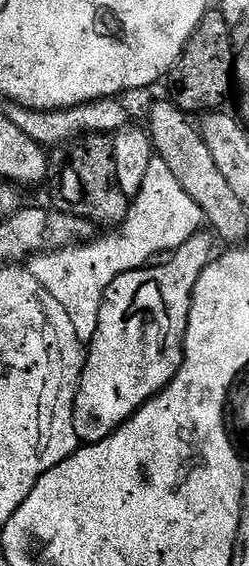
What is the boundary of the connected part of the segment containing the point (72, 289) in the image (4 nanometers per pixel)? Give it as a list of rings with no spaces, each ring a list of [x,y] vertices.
[[[154,158],[146,170],[142,190],[131,201],[128,217],[115,234],[104,234],[101,240],[93,238],[77,242],[55,252],[38,252],[27,261],[26,266],[30,274],[34,274],[34,278],[38,278],[38,282],[42,282],[42,286],[46,286],[46,290],[50,290],[50,294],[66,306],[66,314],[70,314],[70,322],[74,322],[78,338],[91,342],[94,330],[98,330],[98,314],[110,282],[122,274],[151,265],[165,254],[175,253],[191,236],[201,231],[204,223],[204,212],[198,202],[182,190],[178,178],[170,174],[170,166]]]

